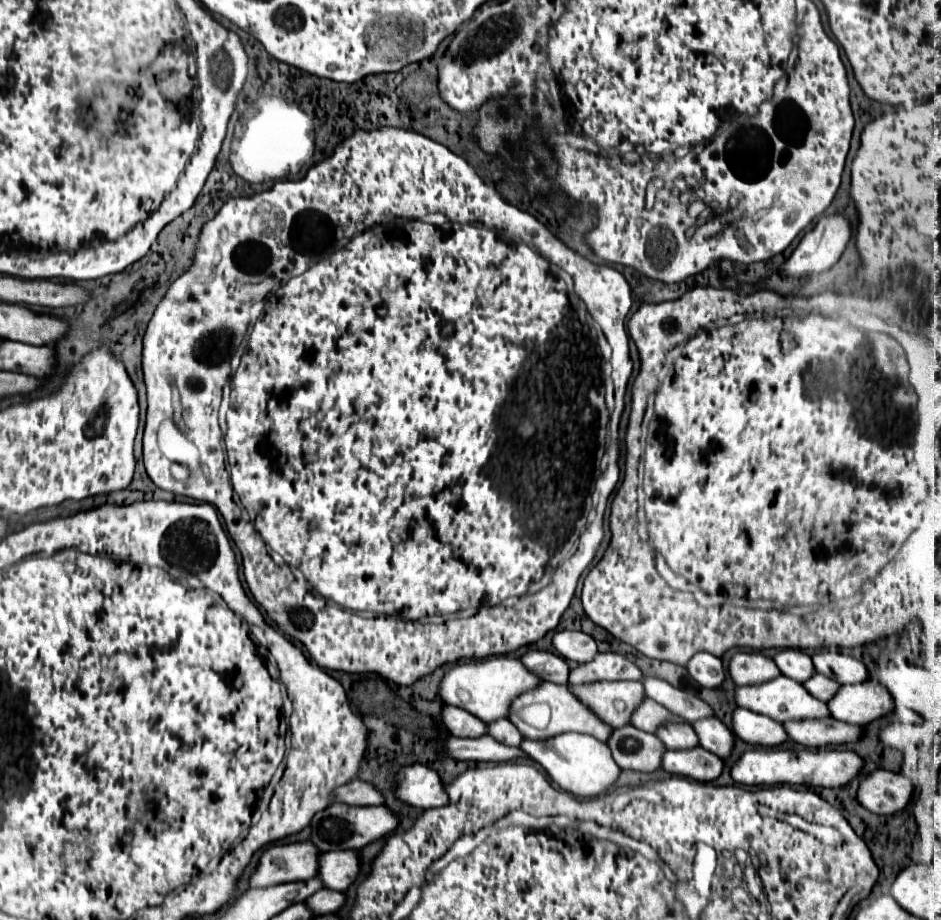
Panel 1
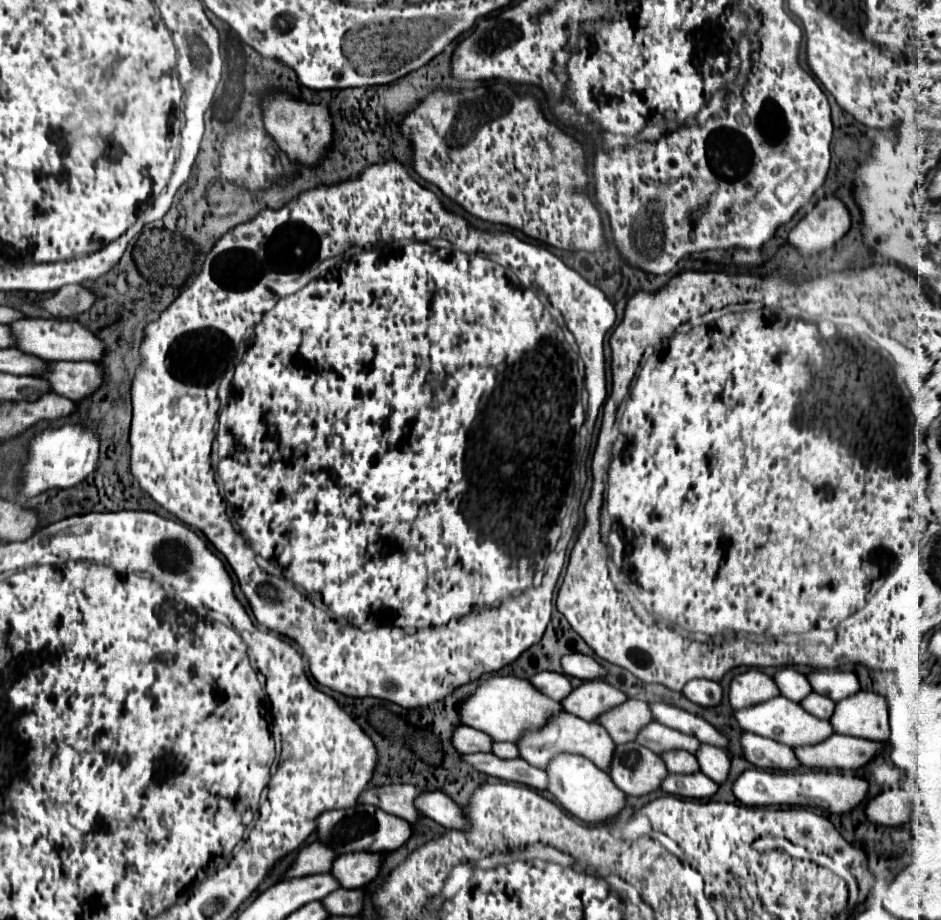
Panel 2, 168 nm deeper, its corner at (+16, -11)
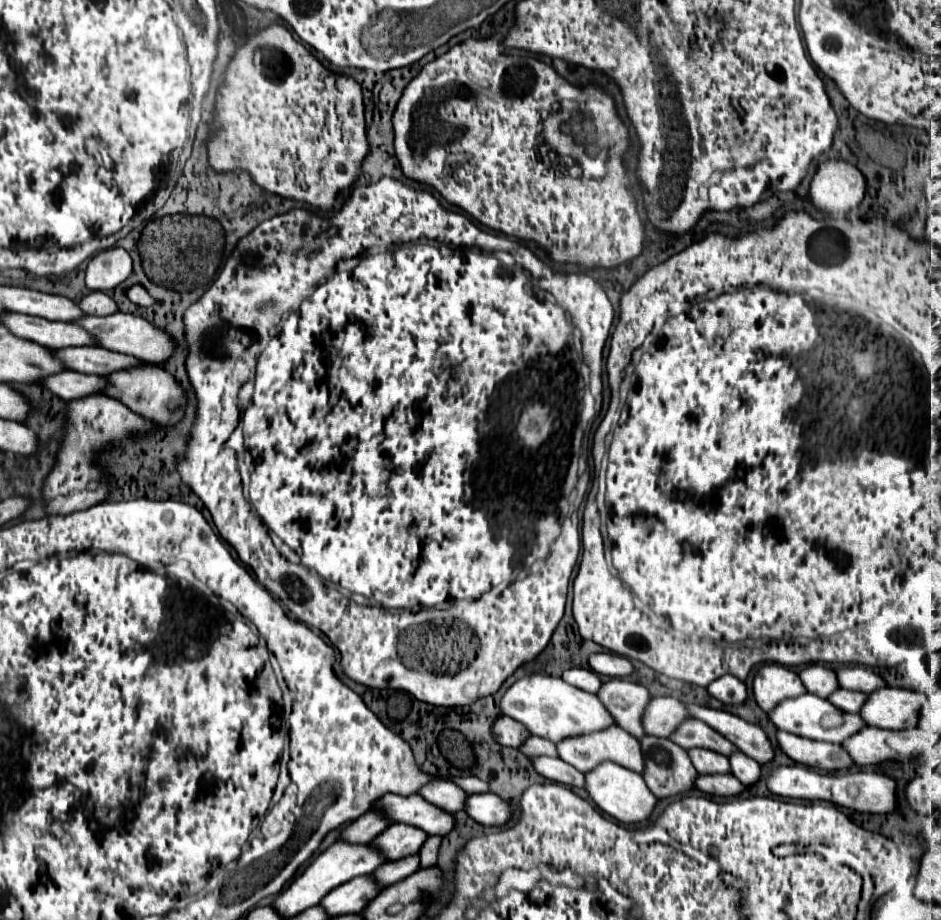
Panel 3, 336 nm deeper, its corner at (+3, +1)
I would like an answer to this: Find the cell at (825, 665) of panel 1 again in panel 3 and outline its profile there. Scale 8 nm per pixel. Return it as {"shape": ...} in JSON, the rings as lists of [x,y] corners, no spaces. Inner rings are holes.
{"shape":[[[845,666],[837,670],[837,678],[839,678],[839,686],[841,688],[849,688],[849,690],[857,690],[857,692],[865,692],[871,694],[885,684],[885,680],[875,674],[871,668],[867,666]]]}

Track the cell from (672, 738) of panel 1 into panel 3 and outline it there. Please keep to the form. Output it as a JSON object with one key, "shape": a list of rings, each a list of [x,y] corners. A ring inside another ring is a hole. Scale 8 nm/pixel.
{"shape":[[[693,748],[693,750],[689,750],[689,756],[699,774],[731,774],[729,758],[713,752],[713,750]]]}

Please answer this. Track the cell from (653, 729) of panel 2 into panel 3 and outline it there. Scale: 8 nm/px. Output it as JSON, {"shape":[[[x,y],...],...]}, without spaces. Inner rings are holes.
{"shape":[[[695,718],[683,722],[677,728],[677,732],[671,736],[671,740],[685,750],[707,748],[707,750],[713,750],[713,752],[719,752],[725,756],[731,756],[737,750],[725,736],[721,736],[711,726],[707,726],[701,720],[695,720]]]}

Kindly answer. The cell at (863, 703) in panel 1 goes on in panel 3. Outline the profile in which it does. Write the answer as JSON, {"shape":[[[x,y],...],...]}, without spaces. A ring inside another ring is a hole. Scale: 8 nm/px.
{"shape":[[[885,686],[869,694],[869,700],[859,714],[863,720],[867,720],[867,724],[877,728],[915,728],[919,724],[923,700],[923,694],[915,690]]]}

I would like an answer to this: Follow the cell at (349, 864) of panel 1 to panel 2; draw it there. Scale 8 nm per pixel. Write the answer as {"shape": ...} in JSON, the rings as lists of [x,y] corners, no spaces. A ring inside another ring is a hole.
{"shape":[[[368,852],[344,854],[332,862],[330,874],[336,878],[340,888],[346,888],[346,890],[362,888],[364,884],[368,884],[370,880],[376,878],[382,858],[384,858],[384,854],[368,856]]]}

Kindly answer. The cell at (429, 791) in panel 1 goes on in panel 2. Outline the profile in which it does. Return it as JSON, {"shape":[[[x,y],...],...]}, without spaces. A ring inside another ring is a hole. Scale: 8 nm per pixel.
{"shape":[[[420,792],[414,800],[414,806],[426,818],[442,824],[444,828],[460,828],[464,820],[460,820],[460,806],[454,804],[444,792]]]}

